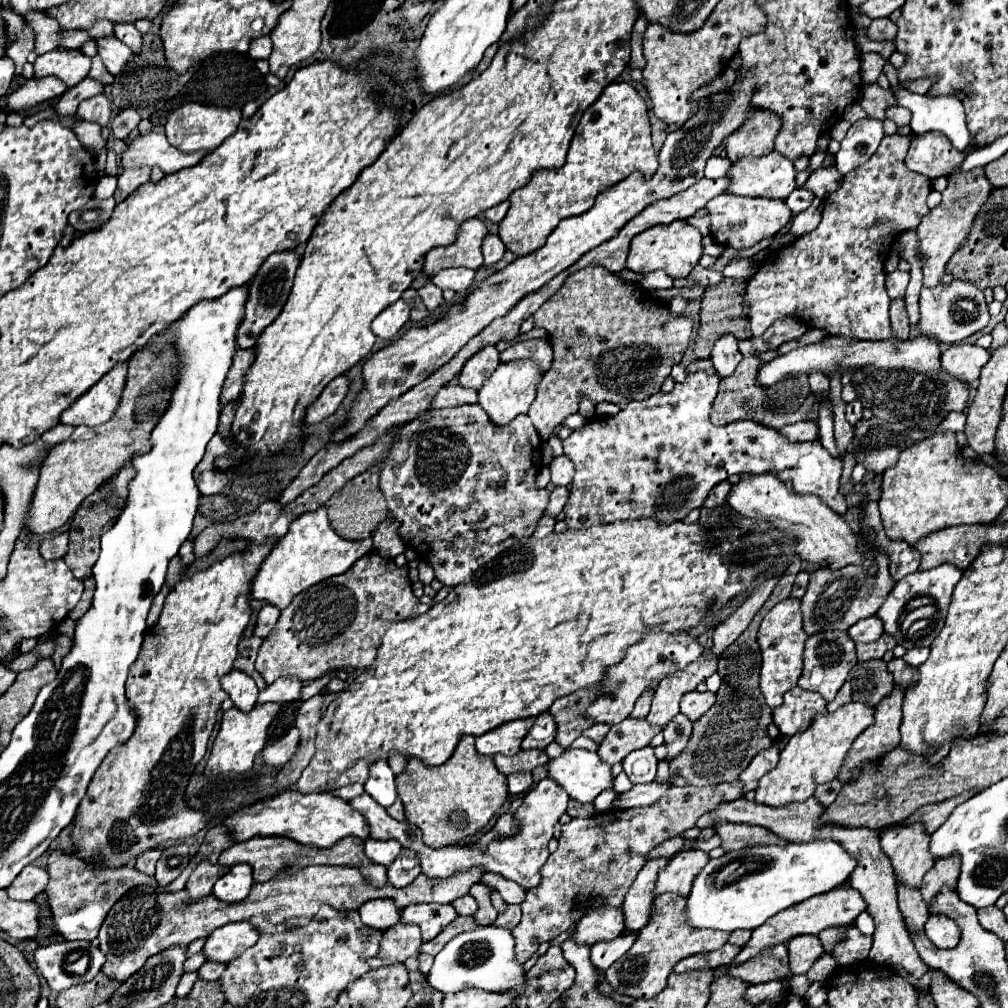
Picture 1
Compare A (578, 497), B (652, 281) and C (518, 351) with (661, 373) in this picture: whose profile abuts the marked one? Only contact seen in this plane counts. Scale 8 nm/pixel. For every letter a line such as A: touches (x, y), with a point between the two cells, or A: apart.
A: touches (640, 400)
B: touches (643, 287)
C: touches (552, 355)

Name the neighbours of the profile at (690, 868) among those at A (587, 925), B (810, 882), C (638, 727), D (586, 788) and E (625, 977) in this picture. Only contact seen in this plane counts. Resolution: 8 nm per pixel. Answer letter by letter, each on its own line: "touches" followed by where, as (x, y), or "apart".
A: apart
B: touches (695, 875)
C: apart
D: apart
E: touches (671, 892)

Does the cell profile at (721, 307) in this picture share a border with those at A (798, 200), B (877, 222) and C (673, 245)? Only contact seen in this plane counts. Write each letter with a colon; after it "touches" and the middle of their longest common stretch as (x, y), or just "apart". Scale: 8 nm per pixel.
A: apart
B: touches (744, 310)
C: apart

